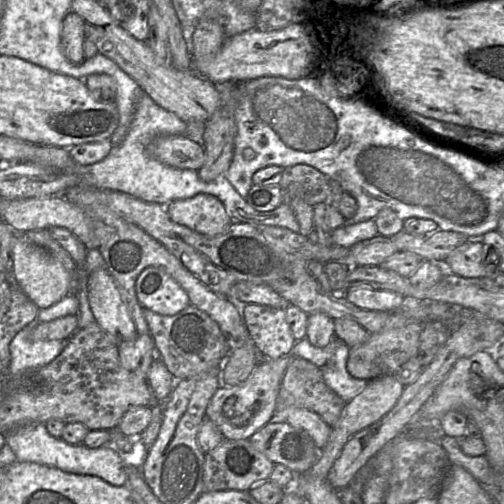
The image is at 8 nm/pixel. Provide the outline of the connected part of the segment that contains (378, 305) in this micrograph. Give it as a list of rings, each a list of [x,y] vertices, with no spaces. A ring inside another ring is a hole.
[[[366,284],[349,286],[344,297],[355,306],[369,310],[392,312],[398,309],[404,298],[401,294],[387,290],[375,290]]]

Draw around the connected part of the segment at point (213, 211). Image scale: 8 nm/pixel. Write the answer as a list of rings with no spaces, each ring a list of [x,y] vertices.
[[[210,194],[171,201],[166,205],[172,221],[200,234],[221,234],[232,222],[223,203]]]

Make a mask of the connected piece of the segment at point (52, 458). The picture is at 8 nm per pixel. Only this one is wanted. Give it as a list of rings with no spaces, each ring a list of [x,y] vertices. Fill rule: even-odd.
[[[44,423],[28,424],[4,434],[6,443],[13,450],[18,462],[48,465],[64,472],[97,476],[114,486],[123,486],[127,480],[122,454],[109,445],[88,448],[81,444],[69,444],[61,437],[49,434]]]

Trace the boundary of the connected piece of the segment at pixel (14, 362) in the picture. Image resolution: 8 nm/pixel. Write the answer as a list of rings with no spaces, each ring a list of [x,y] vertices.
[[[38,318],[33,320],[10,342],[9,371],[17,375],[30,368],[42,367],[53,361],[65,348],[67,340],[31,339],[32,330],[39,324]]]

